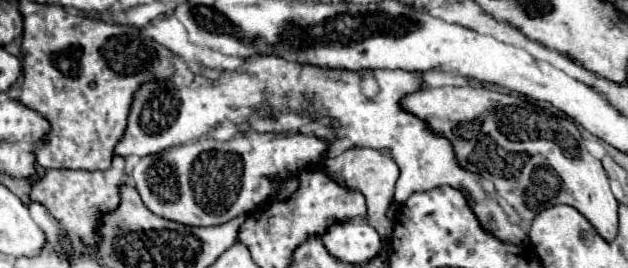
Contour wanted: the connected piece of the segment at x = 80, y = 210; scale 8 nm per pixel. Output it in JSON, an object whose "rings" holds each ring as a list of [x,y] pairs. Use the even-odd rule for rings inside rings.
{"rings":[[[114,158],[112,168],[104,170],[104,172],[100,172],[100,170],[96,170],[96,172],[86,172],[86,170],[46,170],[46,174],[32,186],[32,200],[44,204],[54,214],[54,218],[60,220],[66,226],[66,230],[70,234],[82,238],[82,242],[88,244],[88,246],[96,246],[98,244],[98,234],[96,234],[98,218],[100,218],[102,212],[108,212],[108,210],[112,210],[112,208],[116,208],[120,204],[118,186],[122,182],[126,182],[126,178],[124,178],[124,158]]]}

